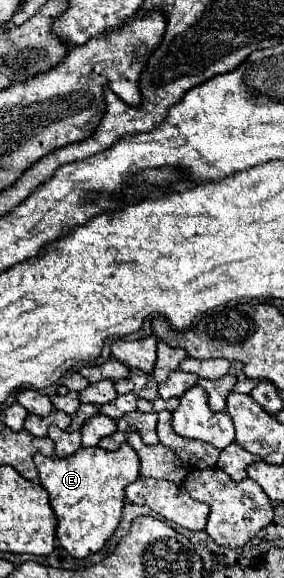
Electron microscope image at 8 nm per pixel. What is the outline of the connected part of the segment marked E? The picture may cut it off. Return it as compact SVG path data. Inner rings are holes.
M123 443L117 451L81 447L75 455L65 459L55 455L43 457L41 453L35 453L33 457L39 469L39 483L49 493L51 509L59 521L57 539L61 541L63 549L75 559L85 559L87 555L101 551L121 521L125 499L123 489L139 477L137 453L129 443Z

